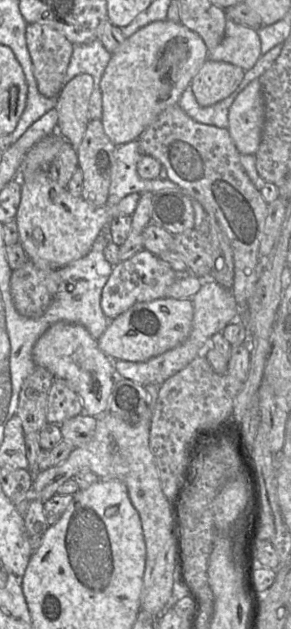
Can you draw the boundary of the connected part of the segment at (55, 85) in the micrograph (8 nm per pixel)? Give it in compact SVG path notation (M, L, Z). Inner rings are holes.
M27 24L25 34L38 91L45 97L55 97L63 86L73 44L60 32L43 24Z

